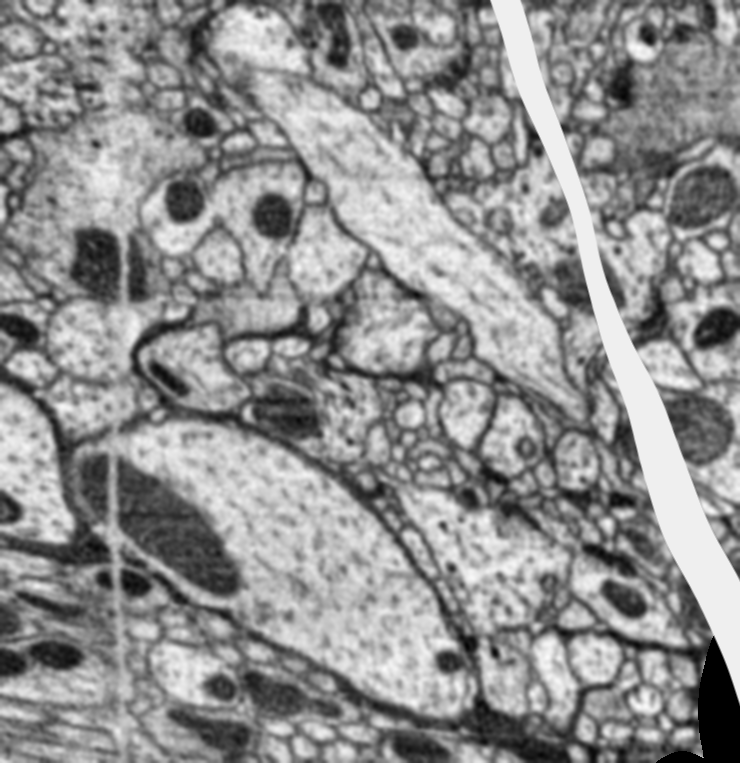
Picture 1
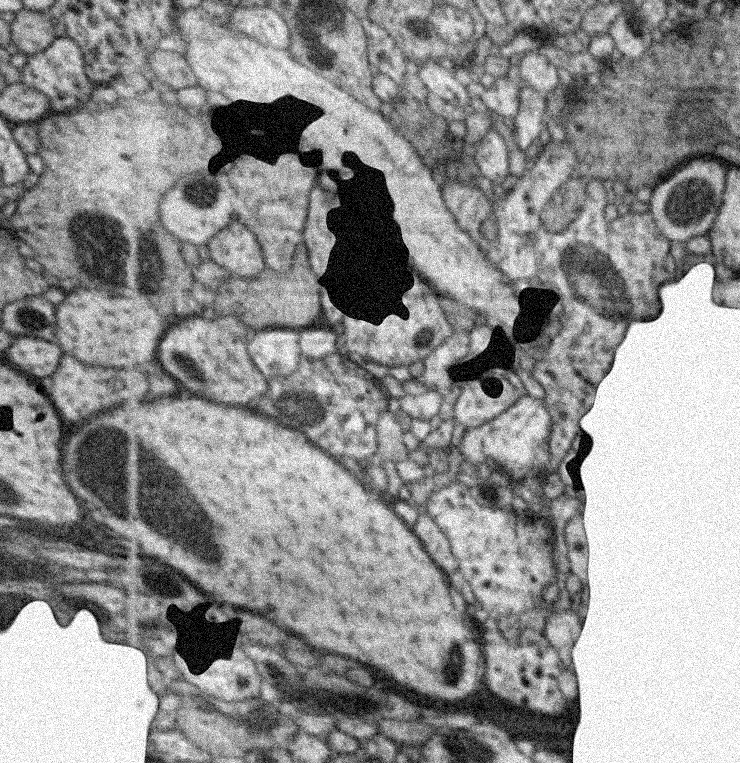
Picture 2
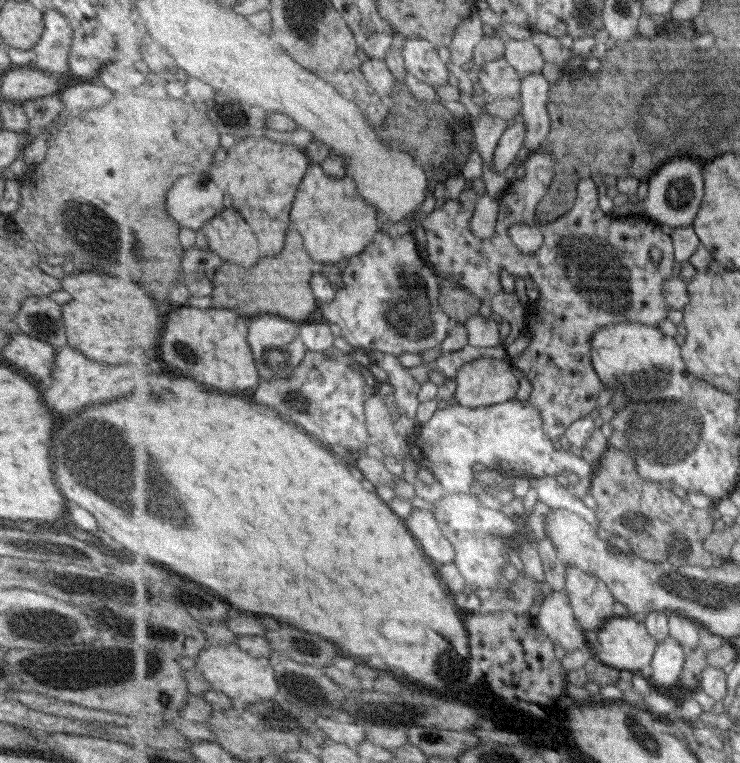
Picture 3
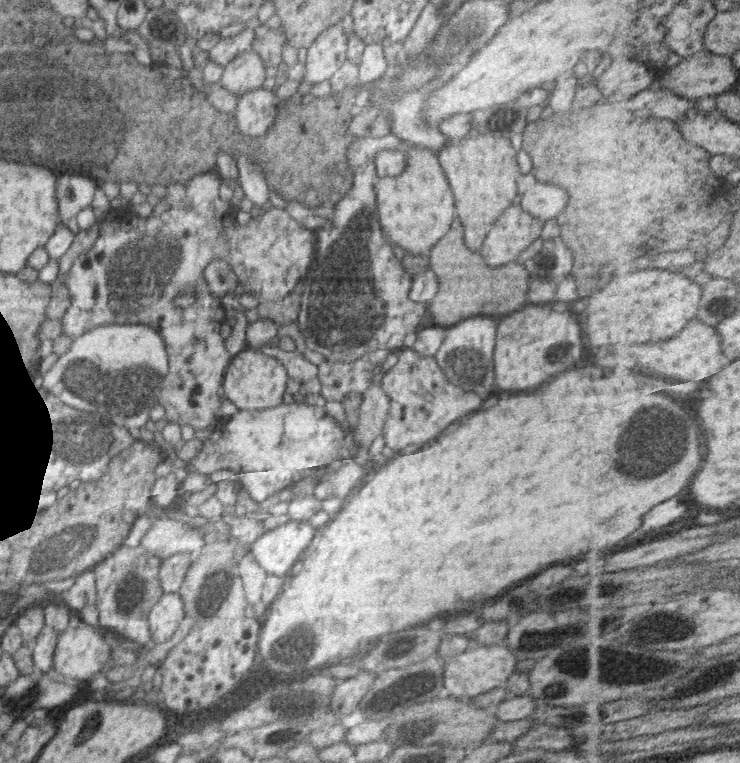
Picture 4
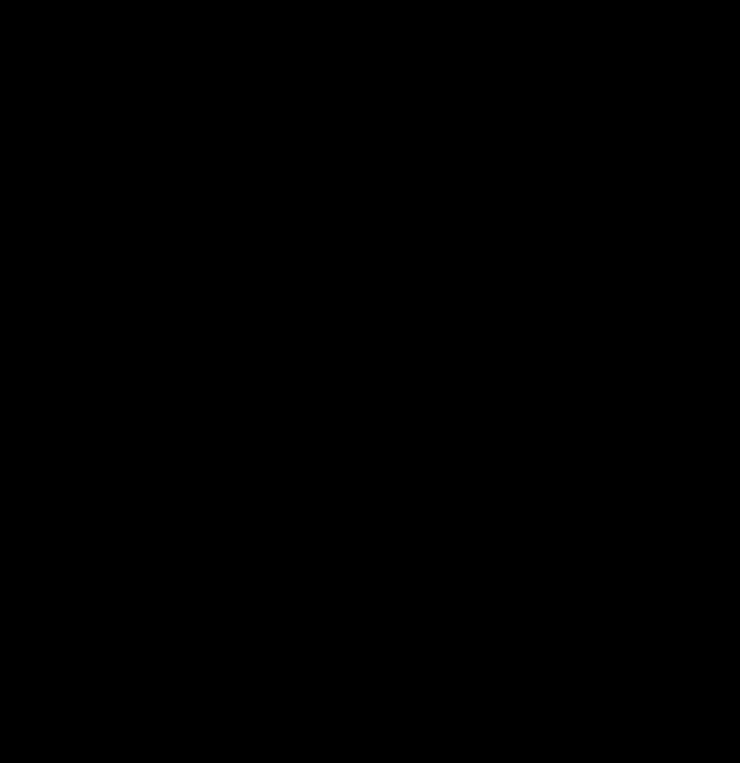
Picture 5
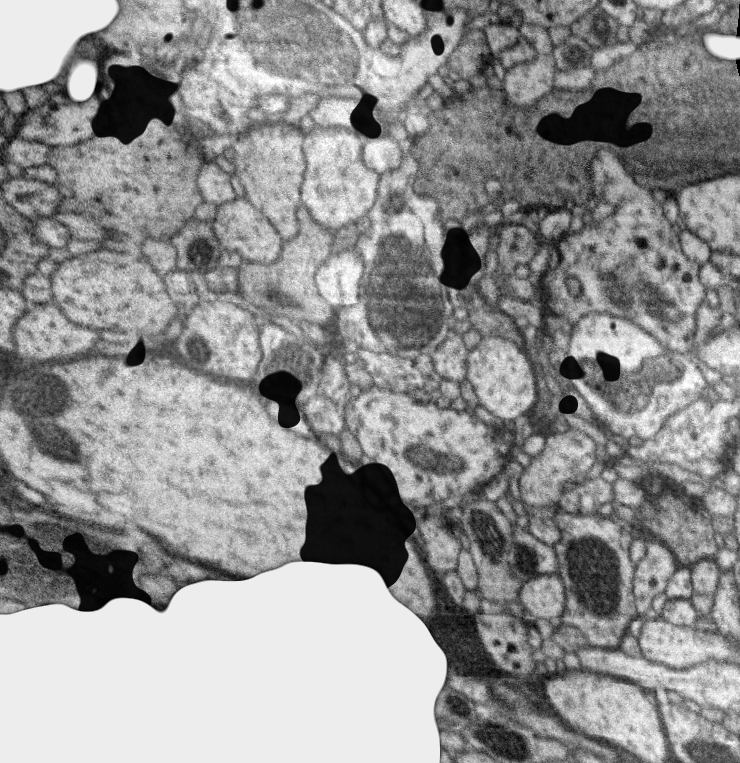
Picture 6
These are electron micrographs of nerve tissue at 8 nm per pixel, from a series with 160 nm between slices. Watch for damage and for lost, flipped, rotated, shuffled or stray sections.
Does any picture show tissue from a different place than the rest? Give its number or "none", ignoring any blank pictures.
none

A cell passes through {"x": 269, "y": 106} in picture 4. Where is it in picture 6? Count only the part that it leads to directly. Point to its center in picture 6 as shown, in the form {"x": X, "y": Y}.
{"x": 524, "y": 86}

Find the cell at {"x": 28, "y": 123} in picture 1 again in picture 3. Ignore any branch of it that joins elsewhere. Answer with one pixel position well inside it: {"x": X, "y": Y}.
{"x": 51, "y": 53}

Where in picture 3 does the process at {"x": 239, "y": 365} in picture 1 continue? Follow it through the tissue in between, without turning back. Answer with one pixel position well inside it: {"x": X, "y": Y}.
{"x": 278, "y": 342}

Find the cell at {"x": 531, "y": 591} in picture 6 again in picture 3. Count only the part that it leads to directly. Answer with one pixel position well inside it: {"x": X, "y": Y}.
{"x": 557, "y": 616}

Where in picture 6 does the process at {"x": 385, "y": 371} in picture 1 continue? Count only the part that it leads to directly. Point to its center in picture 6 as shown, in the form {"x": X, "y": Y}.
{"x": 404, "y": 310}

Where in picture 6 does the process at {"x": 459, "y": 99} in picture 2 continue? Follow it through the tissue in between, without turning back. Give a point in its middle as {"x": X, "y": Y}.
{"x": 403, "y": 11}

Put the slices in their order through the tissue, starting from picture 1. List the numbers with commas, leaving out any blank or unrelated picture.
1, 2, 3, 4, 6

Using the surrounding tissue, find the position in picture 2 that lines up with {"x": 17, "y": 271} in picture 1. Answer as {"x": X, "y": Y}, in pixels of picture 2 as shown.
{"x": 23, "y": 269}

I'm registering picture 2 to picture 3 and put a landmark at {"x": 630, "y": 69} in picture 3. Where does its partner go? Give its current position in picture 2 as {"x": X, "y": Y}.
{"x": 637, "y": 77}

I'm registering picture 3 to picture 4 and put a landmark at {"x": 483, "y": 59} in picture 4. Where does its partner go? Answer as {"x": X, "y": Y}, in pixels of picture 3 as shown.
{"x": 263, "y": 55}

